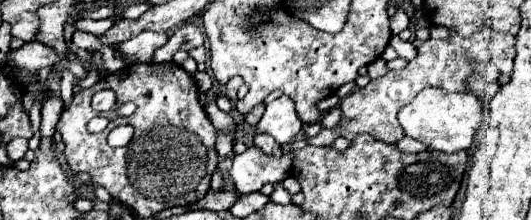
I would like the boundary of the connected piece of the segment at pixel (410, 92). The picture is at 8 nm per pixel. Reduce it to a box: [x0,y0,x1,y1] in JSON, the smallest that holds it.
[308,25,514,145]

